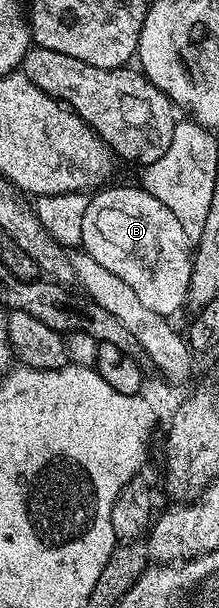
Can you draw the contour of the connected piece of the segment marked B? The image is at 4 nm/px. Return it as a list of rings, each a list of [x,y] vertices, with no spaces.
[[[104,187],[96,191],[88,199],[84,222],[81,223],[81,248],[88,252],[106,270],[121,278],[126,286],[134,291],[143,306],[166,318],[173,317],[175,311],[187,302],[189,290],[193,248],[189,243],[185,230],[181,230],[181,222],[169,210],[169,206],[161,203],[156,196],[147,192],[146,188],[111,188]]]

